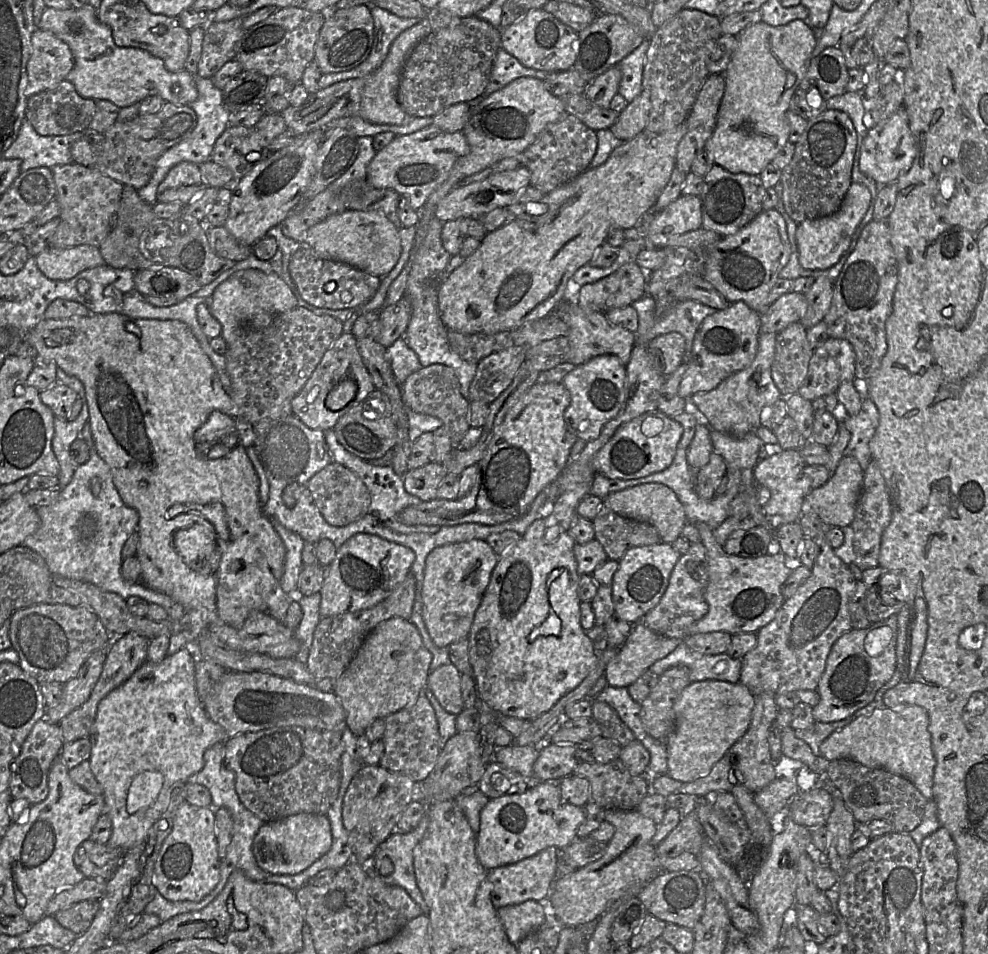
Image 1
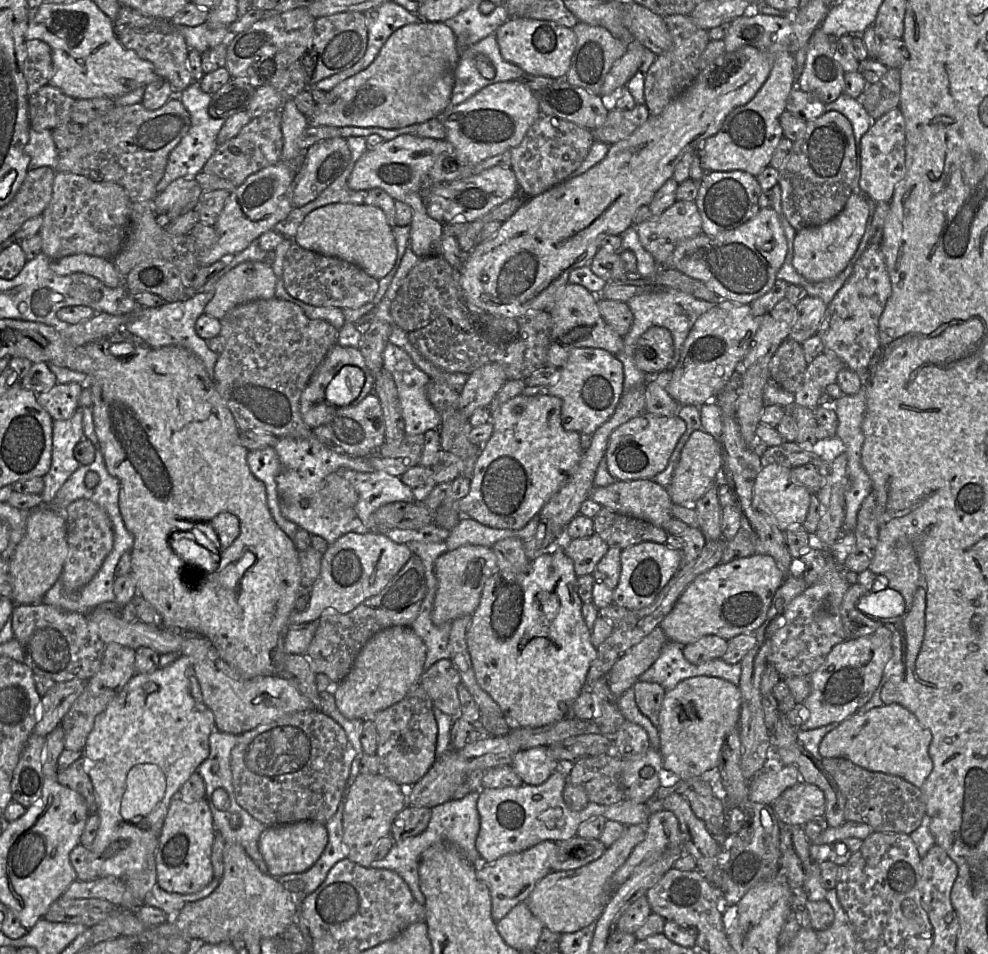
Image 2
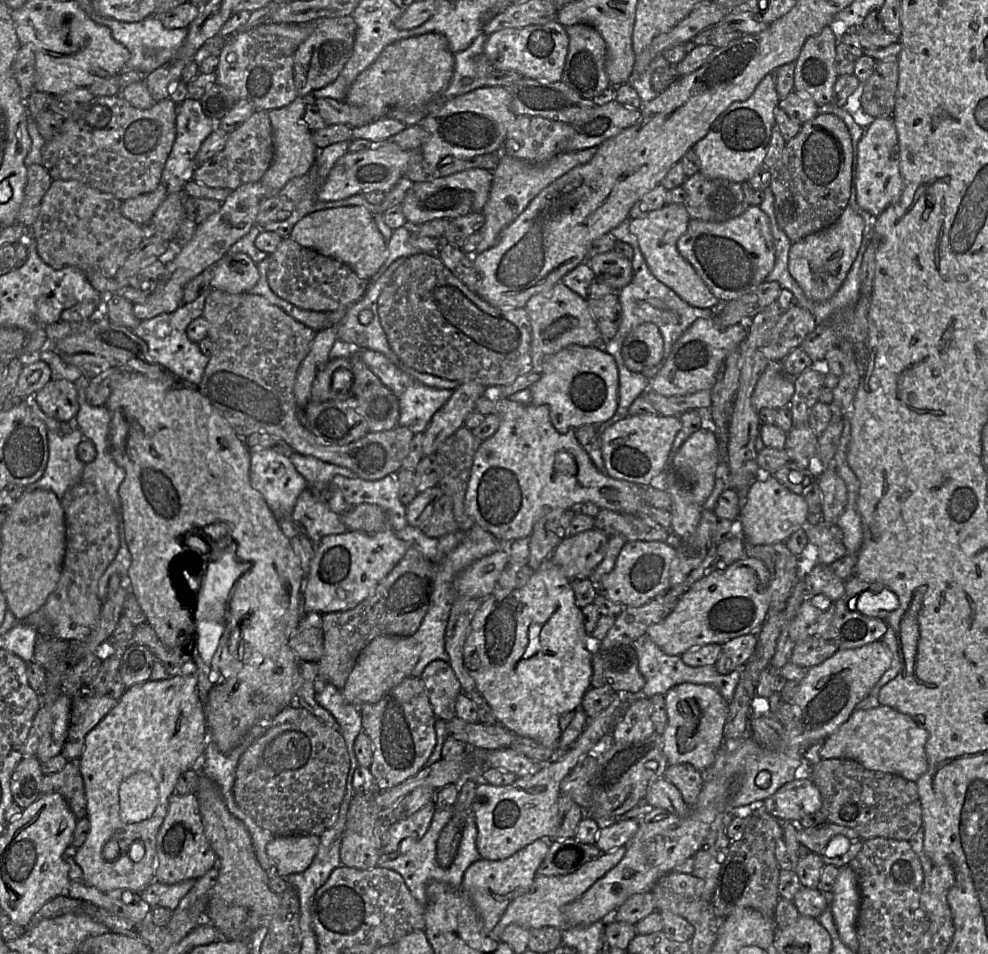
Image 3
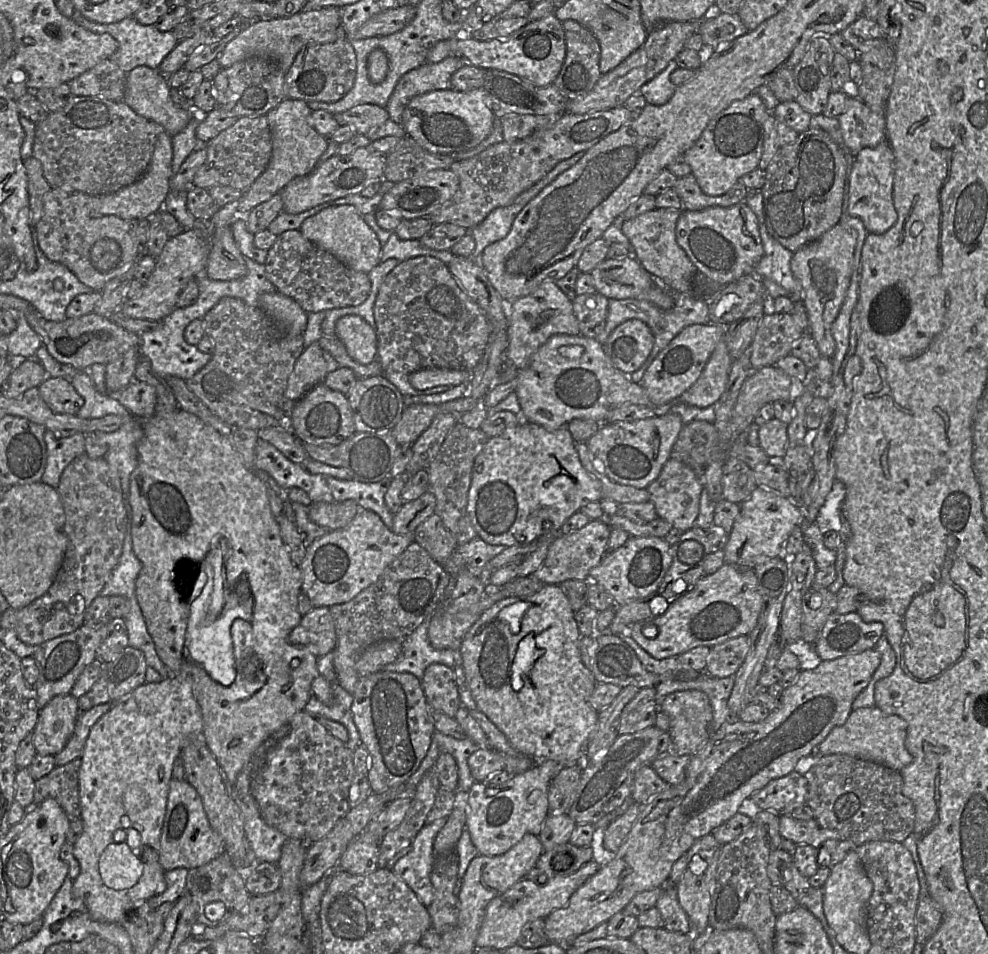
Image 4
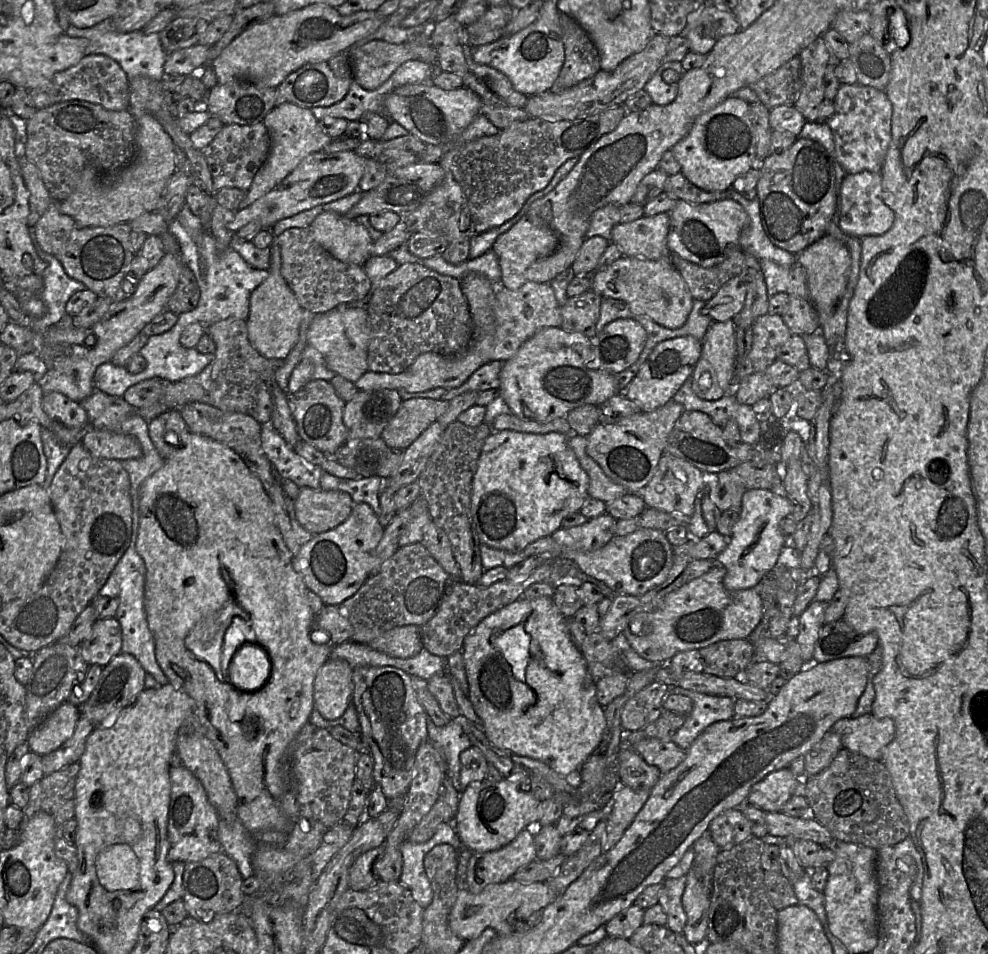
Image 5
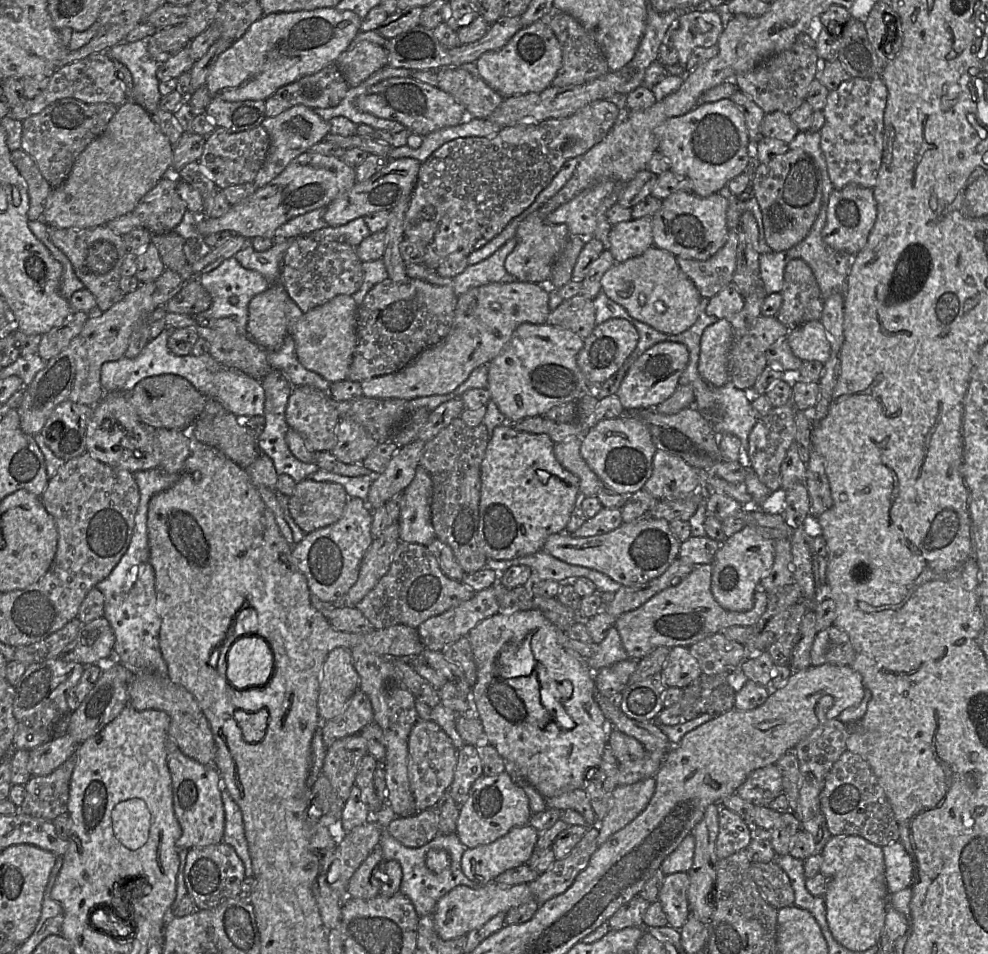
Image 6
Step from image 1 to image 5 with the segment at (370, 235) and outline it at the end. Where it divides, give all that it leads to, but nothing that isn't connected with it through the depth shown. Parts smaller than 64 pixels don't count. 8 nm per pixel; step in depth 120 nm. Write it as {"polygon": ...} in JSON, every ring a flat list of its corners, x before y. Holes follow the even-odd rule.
{"polygon":[[323,212,308,231,315,242,343,263,363,266,371,257,374,242,367,229,355,219,336,212]]}

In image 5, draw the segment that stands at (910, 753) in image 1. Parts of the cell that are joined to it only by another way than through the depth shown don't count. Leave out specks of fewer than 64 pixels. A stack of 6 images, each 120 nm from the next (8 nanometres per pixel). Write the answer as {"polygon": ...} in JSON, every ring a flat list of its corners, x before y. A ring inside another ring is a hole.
{"polygon":[[872,713,836,721,831,730,841,737,842,746,872,760,880,760,884,748,895,737,895,723,891,718,877,718]]}

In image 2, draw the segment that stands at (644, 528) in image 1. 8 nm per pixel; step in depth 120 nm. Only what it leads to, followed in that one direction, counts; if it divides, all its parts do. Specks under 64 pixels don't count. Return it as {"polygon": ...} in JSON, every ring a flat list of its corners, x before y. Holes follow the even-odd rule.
{"polygon":[[602,507,594,519,594,531,609,547,622,550,644,541,665,544,668,533,650,522]]}

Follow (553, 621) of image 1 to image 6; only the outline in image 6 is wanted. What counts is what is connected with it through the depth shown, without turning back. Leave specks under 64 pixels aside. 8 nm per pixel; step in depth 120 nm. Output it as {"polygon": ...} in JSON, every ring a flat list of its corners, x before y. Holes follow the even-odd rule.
{"polygon":[[538,610,518,611,512,614,494,614,471,629,467,637,477,667,477,680,472,687,472,707,474,707,475,713,477,711,478,718,482,722,484,740,495,747,505,762,516,765,522,777,544,798,557,797,567,792,583,788,586,772,601,763,604,749,608,745,609,736,607,720,594,698,594,672,586,663,587,659,582,658,580,654,569,651,560,645,558,641,558,628]]}

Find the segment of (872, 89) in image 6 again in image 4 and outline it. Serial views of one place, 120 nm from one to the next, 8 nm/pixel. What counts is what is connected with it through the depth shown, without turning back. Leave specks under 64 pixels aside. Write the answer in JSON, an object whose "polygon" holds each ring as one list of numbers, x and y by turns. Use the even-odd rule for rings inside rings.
{"polygon":[[848,97,845,109,837,119,844,146,854,158,861,149,866,147,876,147,887,140,885,114,880,114,871,110,870,107,858,97]]}

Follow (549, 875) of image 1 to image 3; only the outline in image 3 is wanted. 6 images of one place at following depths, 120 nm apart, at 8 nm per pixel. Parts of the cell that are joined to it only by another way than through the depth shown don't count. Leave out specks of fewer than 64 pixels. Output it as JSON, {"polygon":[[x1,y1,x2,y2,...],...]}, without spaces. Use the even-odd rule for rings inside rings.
{"polygon":[[537,839,503,860,489,861,481,858,466,870,462,882,462,892,482,919,486,935,490,934,498,924,508,905,528,892,537,877,539,866,549,851,551,841]]}

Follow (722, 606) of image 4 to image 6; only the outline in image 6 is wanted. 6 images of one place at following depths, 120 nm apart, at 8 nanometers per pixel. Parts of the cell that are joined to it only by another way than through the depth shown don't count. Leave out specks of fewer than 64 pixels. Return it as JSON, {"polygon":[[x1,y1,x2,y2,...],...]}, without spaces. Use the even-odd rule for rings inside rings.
{"polygon":[[704,564,694,567,693,570,678,584,671,586,654,595,639,608,624,613,617,617,615,628,617,629,622,645,629,659,636,661,651,653,655,648,664,646,669,649,673,647,689,647,704,638,718,633,722,628,730,626,754,626,765,612,767,607,767,593,758,588,754,595,754,606,746,612,728,611,722,608,713,597,711,592,712,564]]}

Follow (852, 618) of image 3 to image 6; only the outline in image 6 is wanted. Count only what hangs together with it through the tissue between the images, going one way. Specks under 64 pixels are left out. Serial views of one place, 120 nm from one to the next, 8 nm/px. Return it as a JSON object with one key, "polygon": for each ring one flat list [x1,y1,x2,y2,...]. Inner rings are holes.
{"polygon":[[834,625,819,631,811,650,811,665,849,665,853,662,855,650,848,634]]}

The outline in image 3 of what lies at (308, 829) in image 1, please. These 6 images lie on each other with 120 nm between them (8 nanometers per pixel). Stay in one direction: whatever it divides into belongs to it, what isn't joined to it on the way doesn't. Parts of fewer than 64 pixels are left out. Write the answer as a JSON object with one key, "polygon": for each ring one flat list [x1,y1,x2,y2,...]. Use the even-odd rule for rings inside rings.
{"polygon":[[318,835,275,836,266,846,274,871,286,878,305,871,312,863,320,845]]}

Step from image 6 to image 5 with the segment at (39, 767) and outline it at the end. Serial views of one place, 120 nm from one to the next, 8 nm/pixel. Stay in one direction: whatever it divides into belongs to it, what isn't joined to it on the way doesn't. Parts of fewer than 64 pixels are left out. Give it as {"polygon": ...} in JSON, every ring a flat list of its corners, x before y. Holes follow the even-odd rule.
{"polygon":[[80,716,73,736,55,751,42,756,43,772,49,775,74,762,79,762,85,751,86,742,95,725,84,716]]}

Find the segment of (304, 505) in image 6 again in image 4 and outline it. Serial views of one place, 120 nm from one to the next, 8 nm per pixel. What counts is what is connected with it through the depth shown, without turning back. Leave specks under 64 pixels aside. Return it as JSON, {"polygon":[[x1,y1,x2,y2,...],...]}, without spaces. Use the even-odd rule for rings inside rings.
{"polygon":[[352,499,333,502,312,502,308,506,310,519,319,526,331,530,348,525,357,514,360,506]]}

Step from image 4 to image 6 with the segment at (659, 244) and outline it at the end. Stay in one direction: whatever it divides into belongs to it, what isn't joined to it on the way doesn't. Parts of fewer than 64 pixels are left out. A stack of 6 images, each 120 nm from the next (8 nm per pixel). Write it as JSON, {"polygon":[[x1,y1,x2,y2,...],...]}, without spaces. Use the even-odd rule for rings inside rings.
{"polygon":[[651,218,632,219,612,226,610,252,615,263,623,263,654,246]]}

